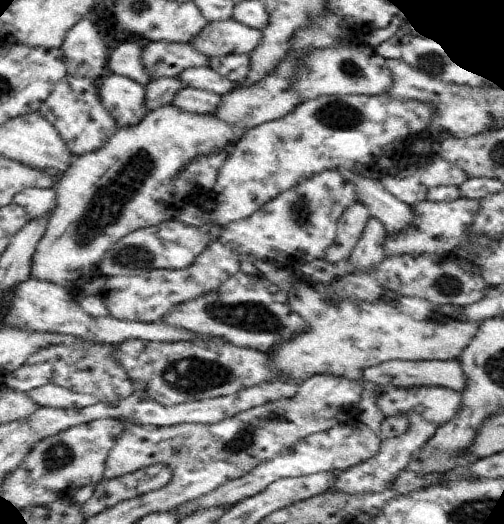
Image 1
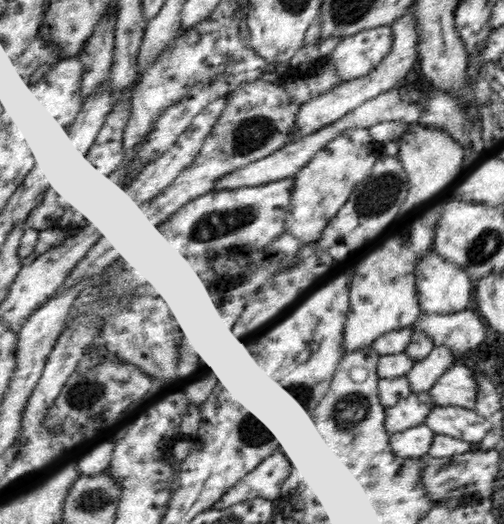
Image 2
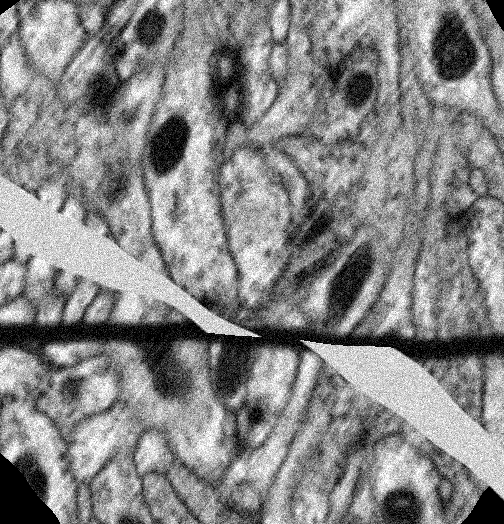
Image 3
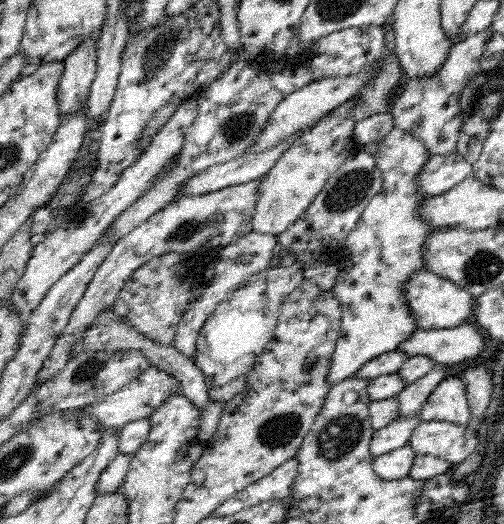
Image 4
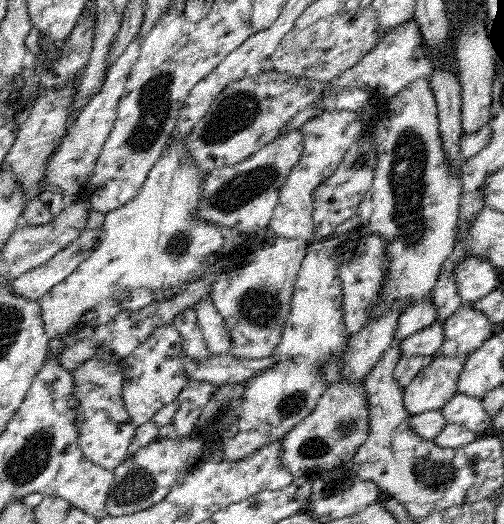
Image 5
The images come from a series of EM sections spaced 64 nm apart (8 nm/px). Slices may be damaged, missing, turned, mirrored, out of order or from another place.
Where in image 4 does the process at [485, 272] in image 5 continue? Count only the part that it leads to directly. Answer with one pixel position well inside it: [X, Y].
[437, 303]

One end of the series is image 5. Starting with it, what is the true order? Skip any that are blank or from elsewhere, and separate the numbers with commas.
5, 1, 3, 2, 4

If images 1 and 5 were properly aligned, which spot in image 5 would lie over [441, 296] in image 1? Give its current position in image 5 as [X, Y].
[98, 334]

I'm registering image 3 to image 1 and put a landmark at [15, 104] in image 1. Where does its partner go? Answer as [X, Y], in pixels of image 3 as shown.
[50, 450]

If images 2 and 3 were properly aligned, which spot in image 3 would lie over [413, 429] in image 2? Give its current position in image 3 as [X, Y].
[59, 205]

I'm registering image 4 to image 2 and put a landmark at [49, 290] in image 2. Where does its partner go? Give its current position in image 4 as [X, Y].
[64, 266]

